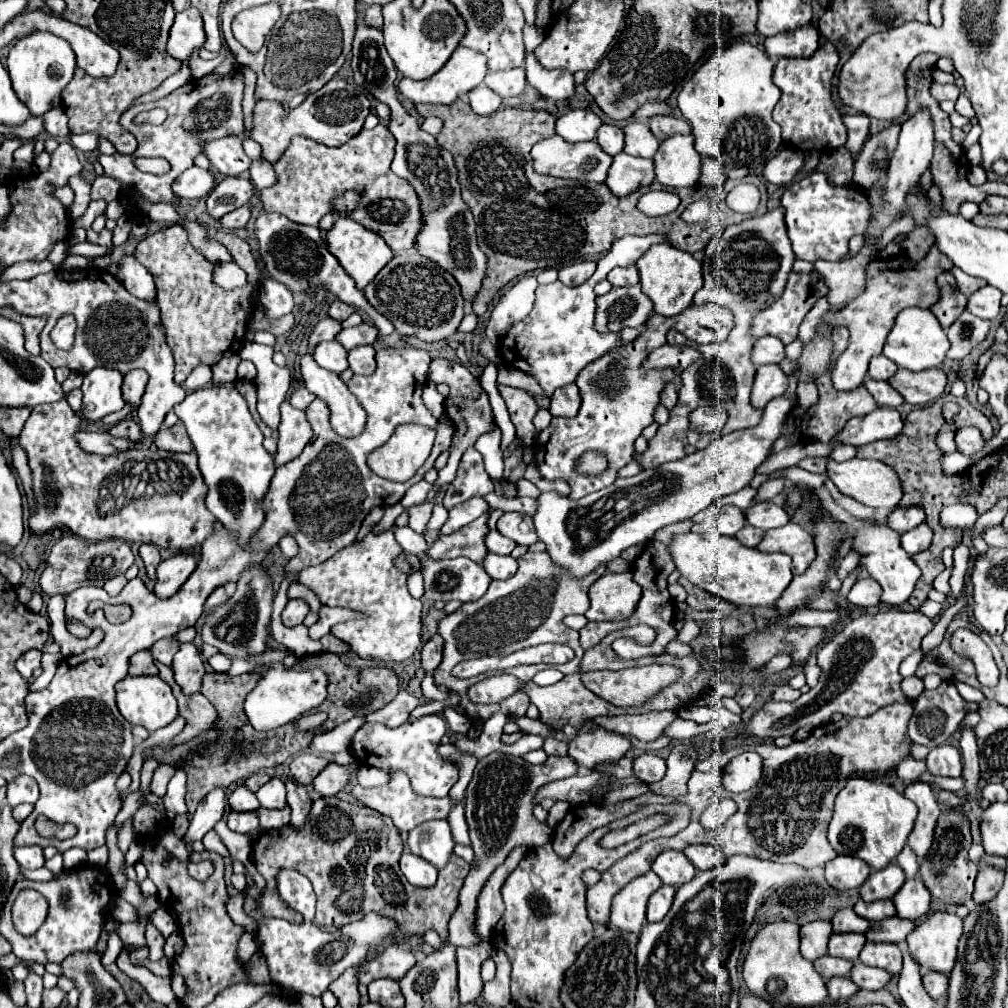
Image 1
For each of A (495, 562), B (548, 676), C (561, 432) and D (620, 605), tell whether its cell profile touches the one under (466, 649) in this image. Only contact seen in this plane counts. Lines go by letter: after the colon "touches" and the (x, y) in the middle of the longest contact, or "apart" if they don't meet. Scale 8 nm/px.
A: touches (511, 575)
B: touches (559, 671)
C: apart
D: touches (588, 590)

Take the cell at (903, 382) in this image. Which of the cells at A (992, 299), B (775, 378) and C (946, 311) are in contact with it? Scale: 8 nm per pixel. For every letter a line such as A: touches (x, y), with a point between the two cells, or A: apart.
A: apart
B: apart
C: apart

